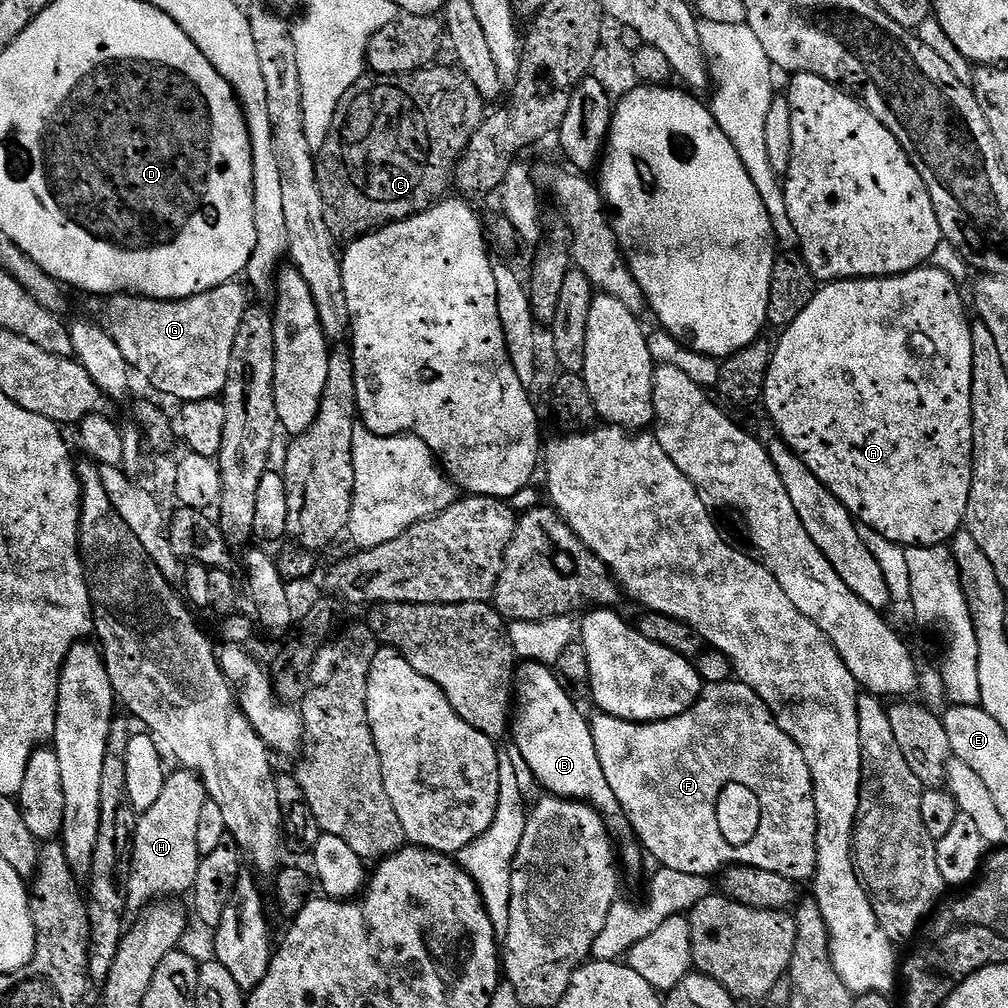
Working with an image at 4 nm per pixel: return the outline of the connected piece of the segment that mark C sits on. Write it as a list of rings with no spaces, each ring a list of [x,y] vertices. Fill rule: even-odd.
[[[436,67],[406,72],[402,76],[365,74],[341,98],[334,122],[319,145],[316,166],[316,180],[320,183],[322,206],[326,210],[326,226],[337,241],[351,242],[387,224],[409,220],[440,203],[447,193],[444,191],[453,187],[457,162],[468,149],[478,126],[486,123],[486,101],[459,67]]]

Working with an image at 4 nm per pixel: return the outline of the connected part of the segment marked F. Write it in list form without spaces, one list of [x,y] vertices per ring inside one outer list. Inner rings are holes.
[[[739,682],[704,684],[700,697],[692,703],[690,710],[686,710],[682,715],[669,720],[655,720],[652,724],[636,724],[632,720],[614,718],[602,711],[597,711],[595,715],[596,717],[594,715],[591,717],[590,723],[594,738],[594,750],[598,750],[598,762],[602,762],[602,774],[606,774],[606,782],[610,782],[610,790],[614,790],[614,798],[618,798],[618,802],[622,806],[624,816],[628,819],[628,828],[631,831],[636,831],[634,836],[640,847],[651,859],[653,856],[657,860],[655,863],[659,867],[682,870],[682,874],[711,877],[734,864],[745,864],[751,868],[774,870],[774,874],[782,874],[782,878],[790,878],[797,882],[811,881],[815,877],[816,807],[812,797],[810,766],[806,766],[806,758],[802,758],[802,750],[798,750],[794,738],[790,738],[790,734],[786,734],[782,730],[782,726],[778,726],[778,722],[772,716],[772,711],[766,706],[766,702],[762,702],[762,698],[758,698],[758,694],[754,694],[754,690],[750,690],[750,686]],[[727,784],[741,784],[746,786],[746,790],[754,790],[754,794],[762,806],[762,826],[758,826],[758,834],[754,834],[752,842],[741,848],[730,846],[730,842],[726,842],[726,838],[722,838],[722,830],[718,830],[716,803],[718,802],[718,794]]]

